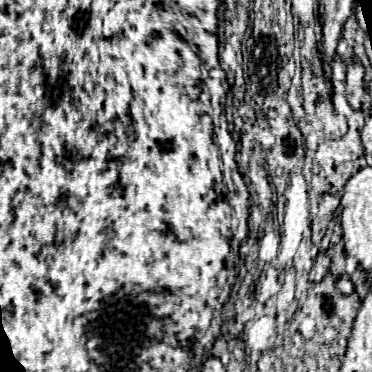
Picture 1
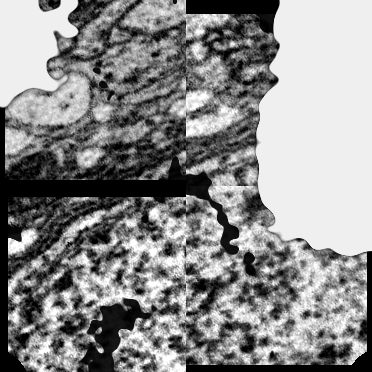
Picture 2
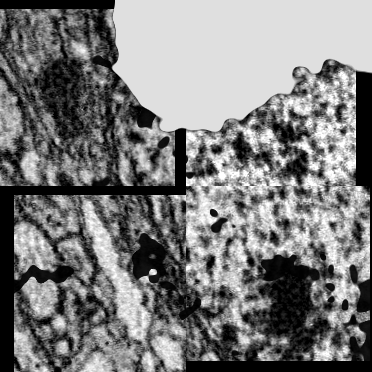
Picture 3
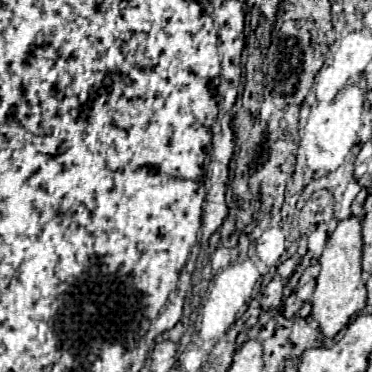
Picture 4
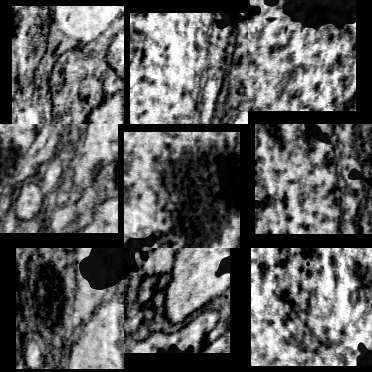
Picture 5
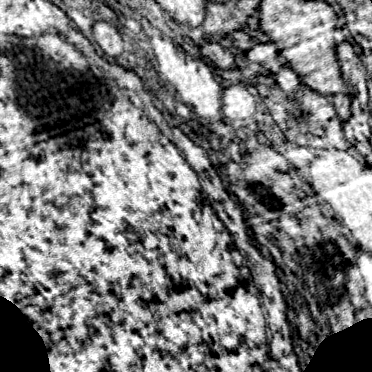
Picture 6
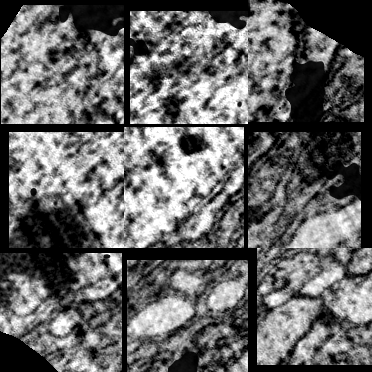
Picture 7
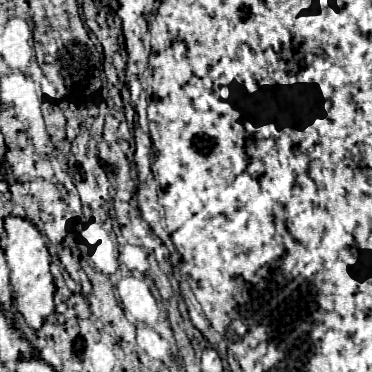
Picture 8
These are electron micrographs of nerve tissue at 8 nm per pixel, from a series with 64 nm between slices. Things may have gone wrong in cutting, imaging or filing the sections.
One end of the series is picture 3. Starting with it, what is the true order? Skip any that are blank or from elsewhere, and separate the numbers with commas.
3, 1, 8, 7, 4, 6, 5, 2

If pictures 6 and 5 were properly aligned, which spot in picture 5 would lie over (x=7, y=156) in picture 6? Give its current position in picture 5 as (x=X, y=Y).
(x=138, y=161)

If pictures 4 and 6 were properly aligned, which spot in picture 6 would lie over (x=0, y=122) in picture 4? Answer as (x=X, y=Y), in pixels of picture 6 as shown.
(x=39, y=306)

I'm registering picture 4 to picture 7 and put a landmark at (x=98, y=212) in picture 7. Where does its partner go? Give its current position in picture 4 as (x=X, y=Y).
(x=116, y=255)

